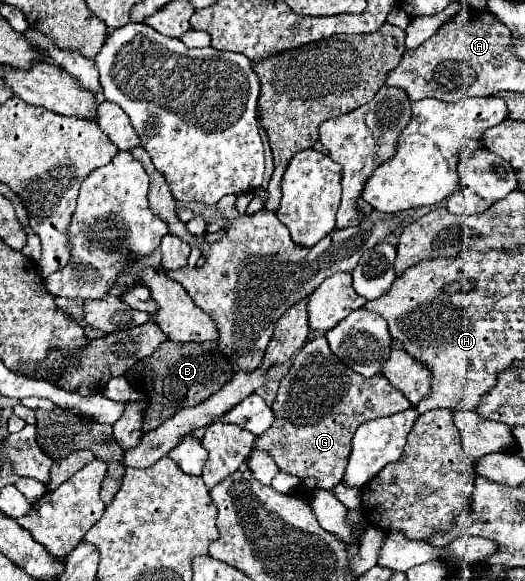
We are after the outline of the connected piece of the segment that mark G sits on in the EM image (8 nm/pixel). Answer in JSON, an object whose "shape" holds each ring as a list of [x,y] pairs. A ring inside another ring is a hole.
{"shape":[[[316,337],[296,355],[292,369],[282,379],[272,403],[276,415],[268,431],[256,439],[256,449],[268,451],[278,469],[298,479],[314,477],[318,489],[332,489],[342,481],[354,431],[376,417],[406,411],[410,401],[390,385],[384,375],[366,379],[350,371],[328,347],[326,337]],[[372,389],[372,397],[370,397]]]}

